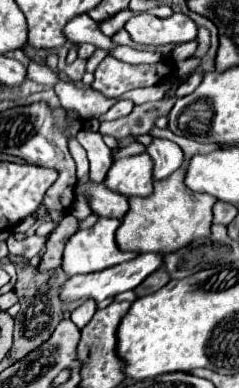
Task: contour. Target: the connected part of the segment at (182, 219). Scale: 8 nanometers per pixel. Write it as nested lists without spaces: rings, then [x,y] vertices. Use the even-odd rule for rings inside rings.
[[[169,134],[169,138],[173,142],[177,142],[181,146],[181,150],[185,152],[183,166],[179,170],[175,170],[171,176],[157,180],[151,196],[147,196],[147,198],[131,196],[129,198],[131,208],[125,214],[123,224],[117,230],[117,242],[119,242],[121,250],[167,254],[171,250],[179,250],[179,248],[187,246],[187,242],[191,242],[195,238],[203,238],[203,236],[209,234],[209,228],[211,228],[211,222],[213,222],[211,208],[217,202],[217,198],[211,196],[211,194],[189,190],[183,180],[185,180],[185,172],[187,172],[187,164],[191,160],[191,156],[207,154],[207,152],[213,152],[213,150],[223,148],[223,146],[201,144],[201,142],[195,142],[191,138],[181,138],[181,136],[173,136],[173,134]]]

